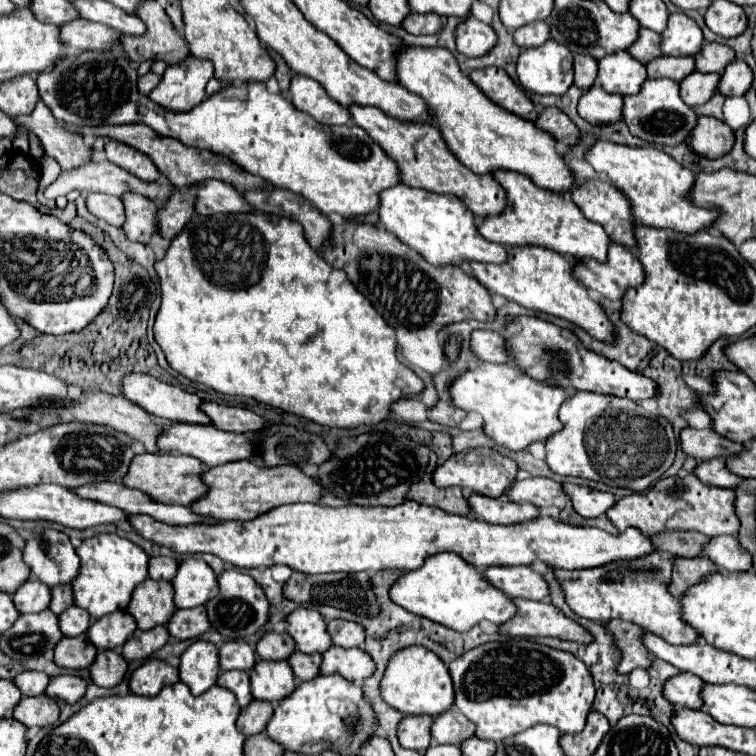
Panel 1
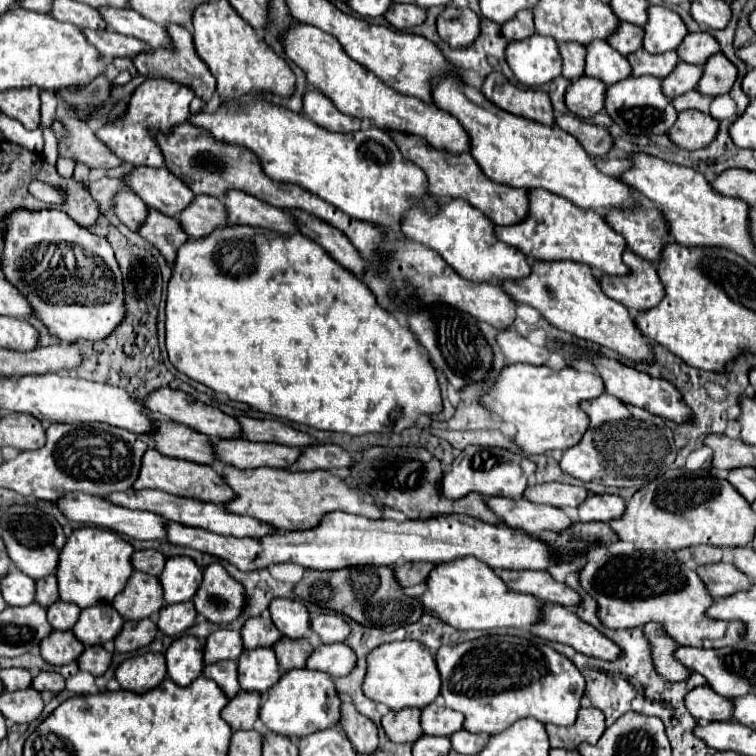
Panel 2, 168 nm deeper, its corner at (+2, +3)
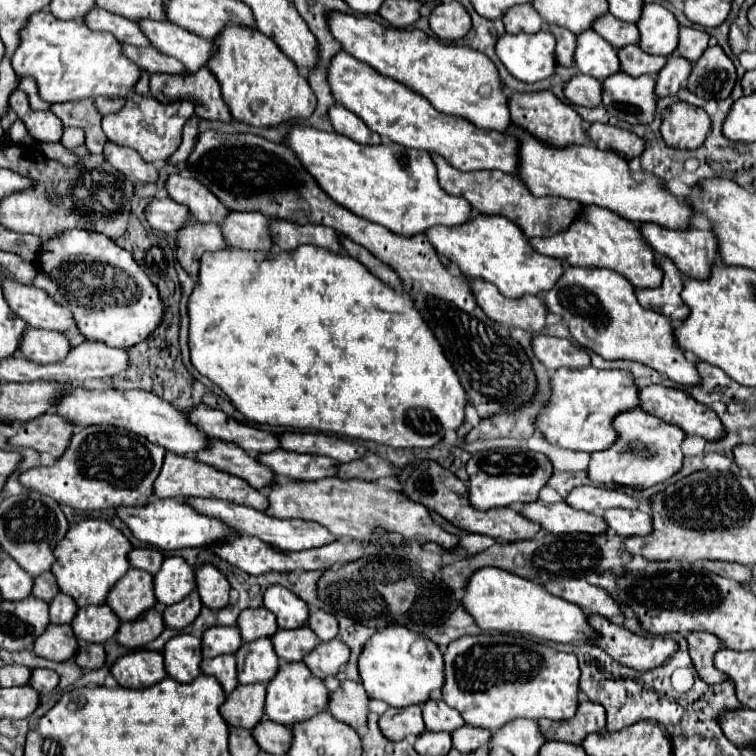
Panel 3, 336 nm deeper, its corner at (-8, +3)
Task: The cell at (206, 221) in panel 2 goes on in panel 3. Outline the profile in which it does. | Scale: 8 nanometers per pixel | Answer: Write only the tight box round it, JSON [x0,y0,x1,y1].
[219,211,271,249]

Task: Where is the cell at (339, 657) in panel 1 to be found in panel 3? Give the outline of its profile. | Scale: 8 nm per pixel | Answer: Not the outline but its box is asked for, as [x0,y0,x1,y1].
[303,639,351,679]

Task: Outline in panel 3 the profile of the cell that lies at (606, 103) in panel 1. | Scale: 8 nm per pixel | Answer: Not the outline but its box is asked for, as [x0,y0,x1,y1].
[565,75,603,109]

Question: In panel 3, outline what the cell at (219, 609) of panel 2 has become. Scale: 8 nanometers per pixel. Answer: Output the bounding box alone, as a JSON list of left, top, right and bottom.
[195,563,231,609]

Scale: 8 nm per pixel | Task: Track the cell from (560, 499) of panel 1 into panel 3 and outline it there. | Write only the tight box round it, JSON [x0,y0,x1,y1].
[565,485,637,515]

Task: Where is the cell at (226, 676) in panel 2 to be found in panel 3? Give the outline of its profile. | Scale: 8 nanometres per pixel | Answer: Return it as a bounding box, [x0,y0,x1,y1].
[201,655,239,693]

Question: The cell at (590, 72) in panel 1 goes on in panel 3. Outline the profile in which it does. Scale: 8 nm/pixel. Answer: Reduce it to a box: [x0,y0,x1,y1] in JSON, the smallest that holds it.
[549,25,577,67]

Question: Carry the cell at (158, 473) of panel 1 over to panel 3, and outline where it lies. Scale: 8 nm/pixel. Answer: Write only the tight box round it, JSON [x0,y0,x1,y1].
[153,453,269,511]

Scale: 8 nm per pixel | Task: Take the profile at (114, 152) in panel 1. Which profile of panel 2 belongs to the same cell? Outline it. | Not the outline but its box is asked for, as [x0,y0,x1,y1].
[97,81,193,167]

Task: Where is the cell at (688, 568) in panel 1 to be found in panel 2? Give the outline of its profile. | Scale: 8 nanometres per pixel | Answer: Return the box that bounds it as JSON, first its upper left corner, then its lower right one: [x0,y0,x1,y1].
[697,563,751,599]

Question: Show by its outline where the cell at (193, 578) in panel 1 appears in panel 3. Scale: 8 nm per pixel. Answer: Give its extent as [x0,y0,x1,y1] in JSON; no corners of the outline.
[155,557,197,605]

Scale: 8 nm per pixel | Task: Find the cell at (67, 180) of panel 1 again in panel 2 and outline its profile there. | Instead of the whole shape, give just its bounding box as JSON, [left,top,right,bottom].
[125,167,195,217]

